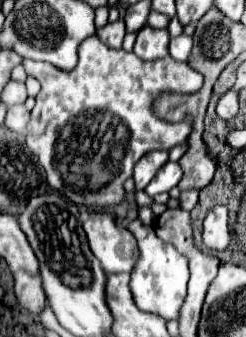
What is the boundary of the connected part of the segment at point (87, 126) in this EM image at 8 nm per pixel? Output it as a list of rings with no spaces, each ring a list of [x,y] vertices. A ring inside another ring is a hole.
[[[97,36],[83,40],[79,46],[79,64],[71,72],[63,72],[47,62],[23,60],[23,68],[29,76],[41,82],[41,92],[37,94],[37,104],[31,110],[27,124],[27,146],[37,154],[41,166],[47,172],[47,184],[87,208],[109,208],[125,198],[123,182],[133,174],[133,166],[141,156],[151,150],[169,150],[177,144],[185,144],[191,124],[189,120],[181,124],[171,124],[161,120],[153,112],[153,102],[163,92],[175,94],[195,94],[203,86],[203,76],[195,72],[189,64],[179,64],[165,56],[161,60],[145,62],[133,52],[113,50],[105,46]]]

